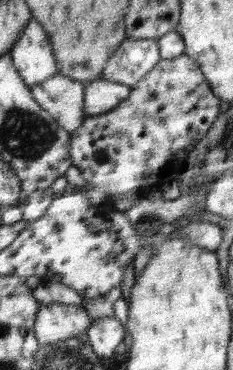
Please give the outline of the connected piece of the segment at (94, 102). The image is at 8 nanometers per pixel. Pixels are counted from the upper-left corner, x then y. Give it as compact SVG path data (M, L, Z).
M97 79L83 90L83 116L97 116L113 110L129 96L132 88L124 84Z

